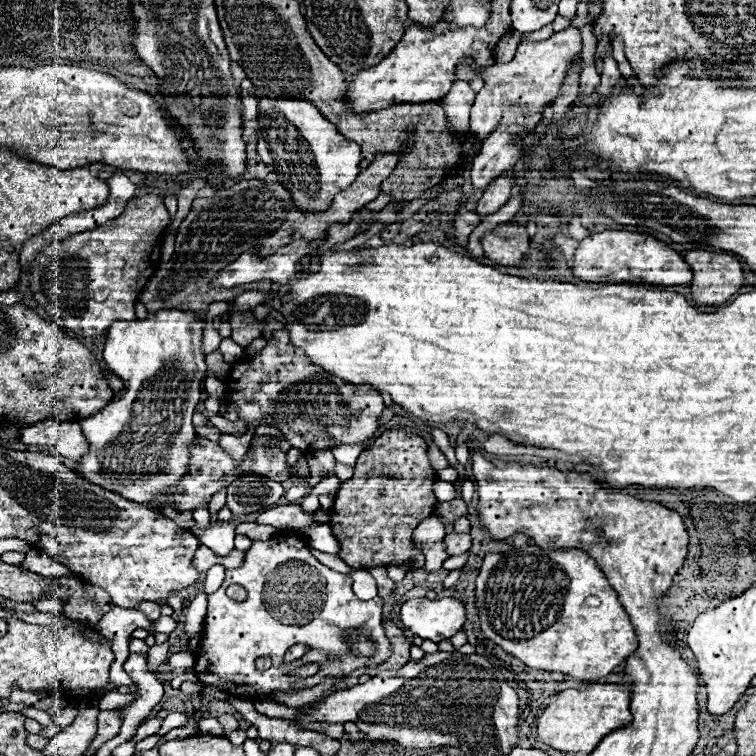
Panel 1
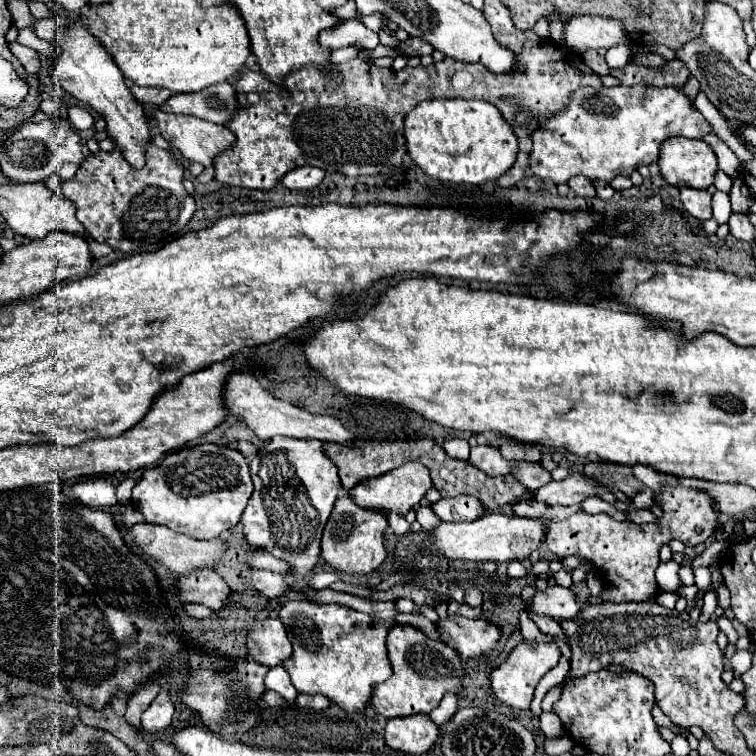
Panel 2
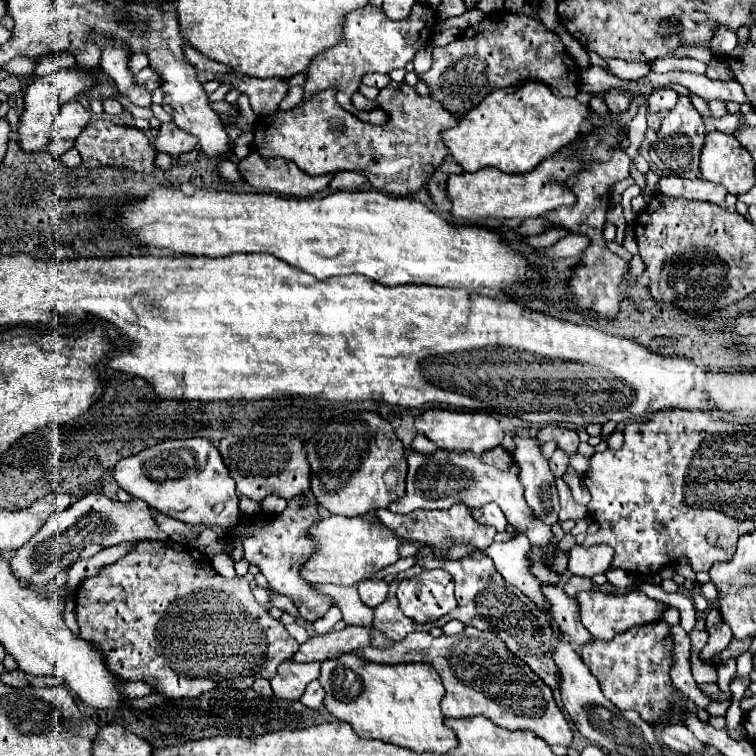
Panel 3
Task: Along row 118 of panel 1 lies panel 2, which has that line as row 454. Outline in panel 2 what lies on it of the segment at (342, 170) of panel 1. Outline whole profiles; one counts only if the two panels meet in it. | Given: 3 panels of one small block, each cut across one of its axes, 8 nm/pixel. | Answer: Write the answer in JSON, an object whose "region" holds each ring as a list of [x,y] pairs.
{"region":[[[276,436],[258,450],[254,462],[250,464],[250,474],[254,480],[254,494],[246,506],[246,512],[242,514],[242,526],[248,542],[252,546],[264,548],[276,558],[286,560],[292,566],[294,576],[306,576],[320,558],[322,528],[334,508],[338,490],[342,490],[336,464],[324,454],[320,440],[298,440]]]}

